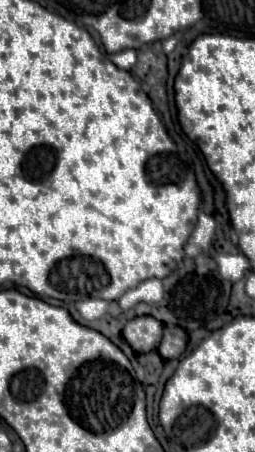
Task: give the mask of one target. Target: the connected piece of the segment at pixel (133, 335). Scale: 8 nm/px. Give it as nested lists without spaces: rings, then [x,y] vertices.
[[[151,316],[133,318],[123,328],[123,338],[137,354],[155,350],[161,342],[161,336],[163,336],[163,324]]]

